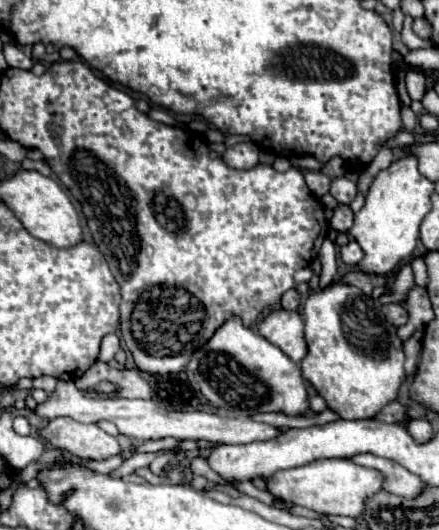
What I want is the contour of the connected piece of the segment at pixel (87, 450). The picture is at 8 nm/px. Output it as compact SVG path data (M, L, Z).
M55 418L41 436L55 448L67 450L81 460L107 460L119 454L119 442L115 436L103 432L97 424L81 424L73 418Z

